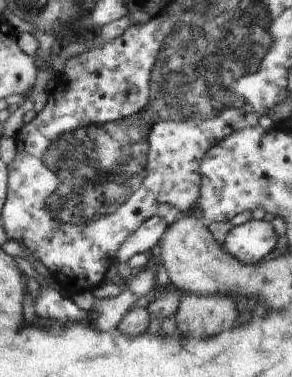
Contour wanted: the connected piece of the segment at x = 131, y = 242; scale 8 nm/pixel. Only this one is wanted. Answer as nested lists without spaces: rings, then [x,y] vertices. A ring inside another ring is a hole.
[[[155,214],[145,220],[145,222],[121,244],[121,248],[118,248],[118,263],[128,262],[135,254],[155,251],[158,242],[165,234],[165,230],[169,228],[171,219],[172,217],[163,218]]]

